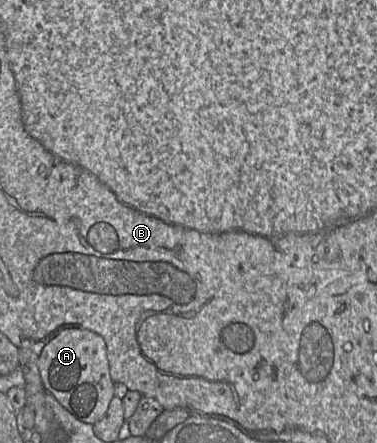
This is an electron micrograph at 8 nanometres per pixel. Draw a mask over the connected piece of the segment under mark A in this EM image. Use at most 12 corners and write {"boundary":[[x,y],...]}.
{"boundary":[[65,329],[43,347],[44,388],[92,425],[115,388],[101,335]]}

